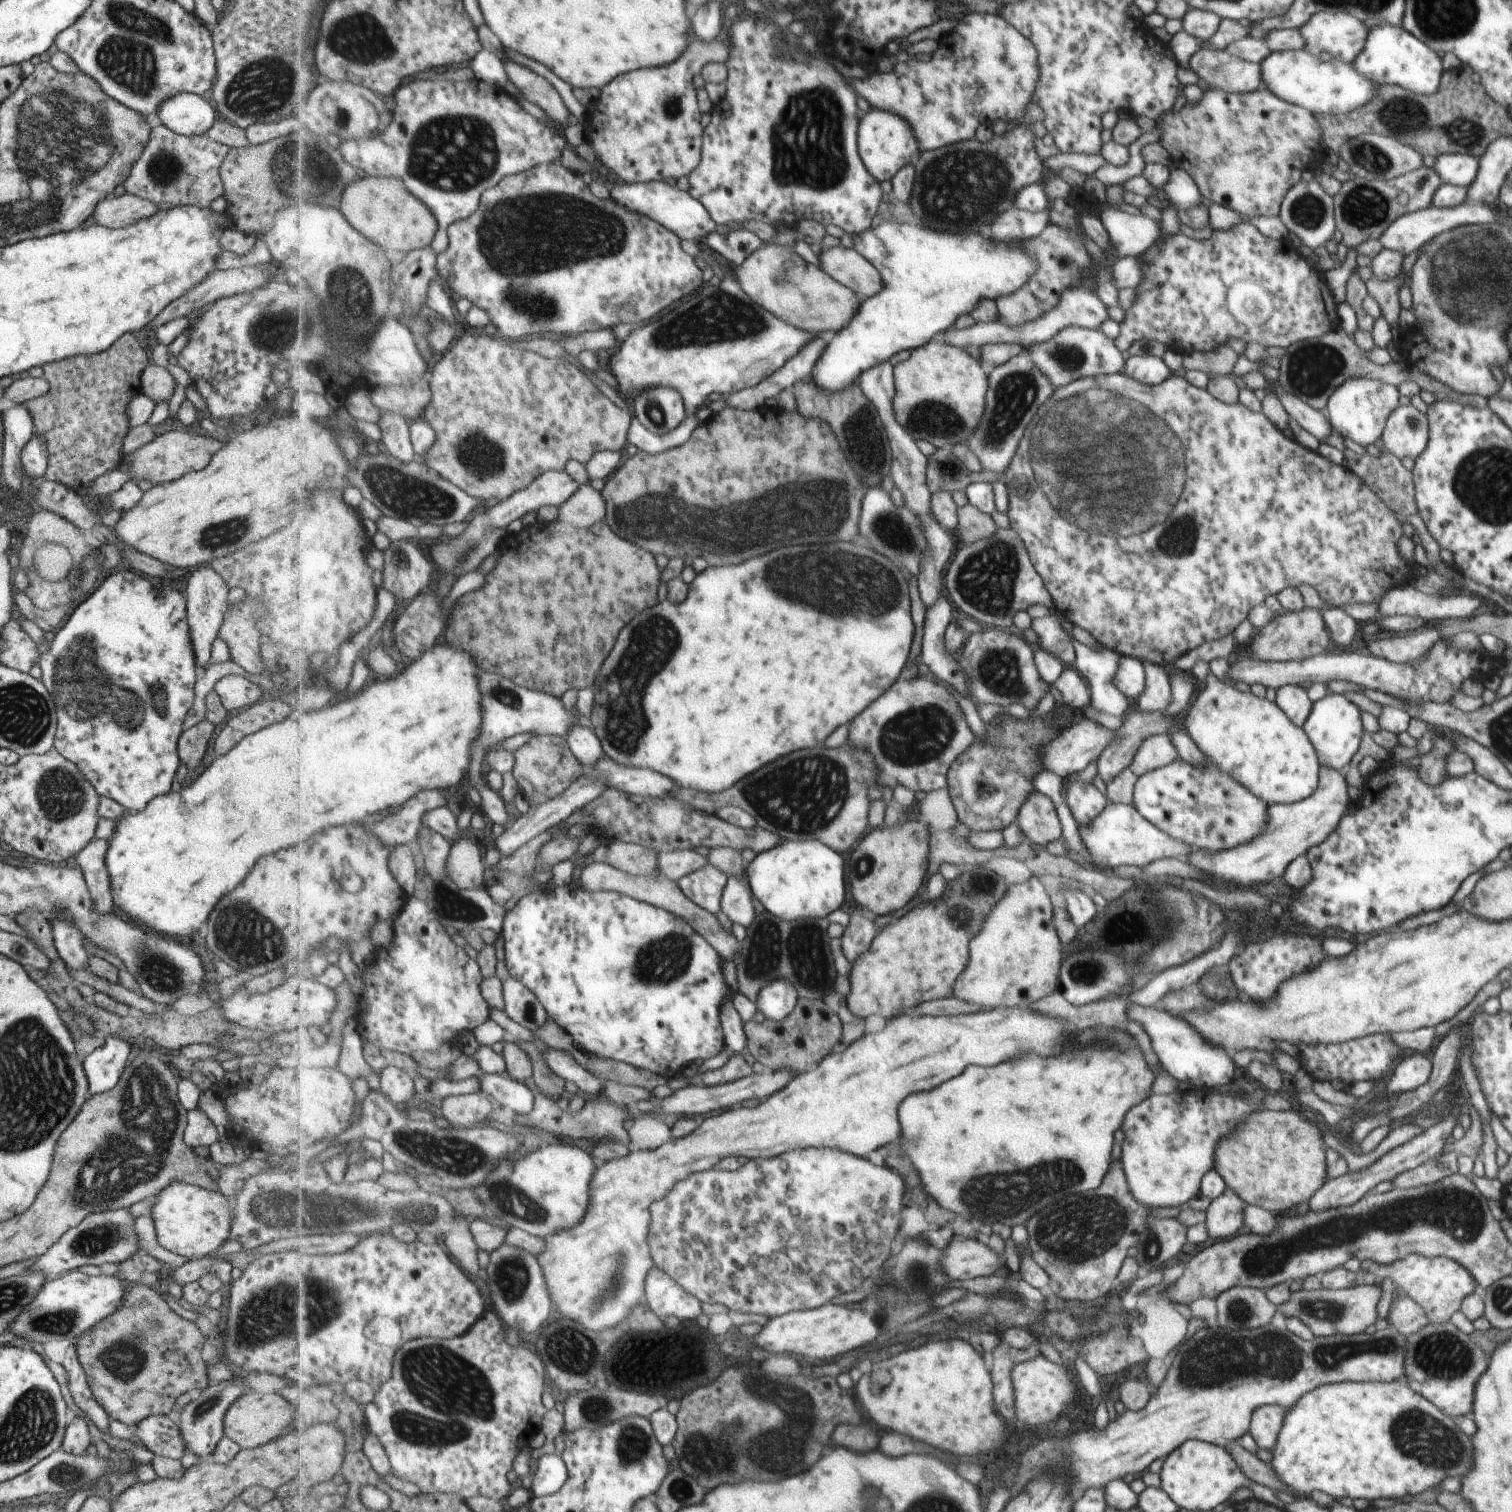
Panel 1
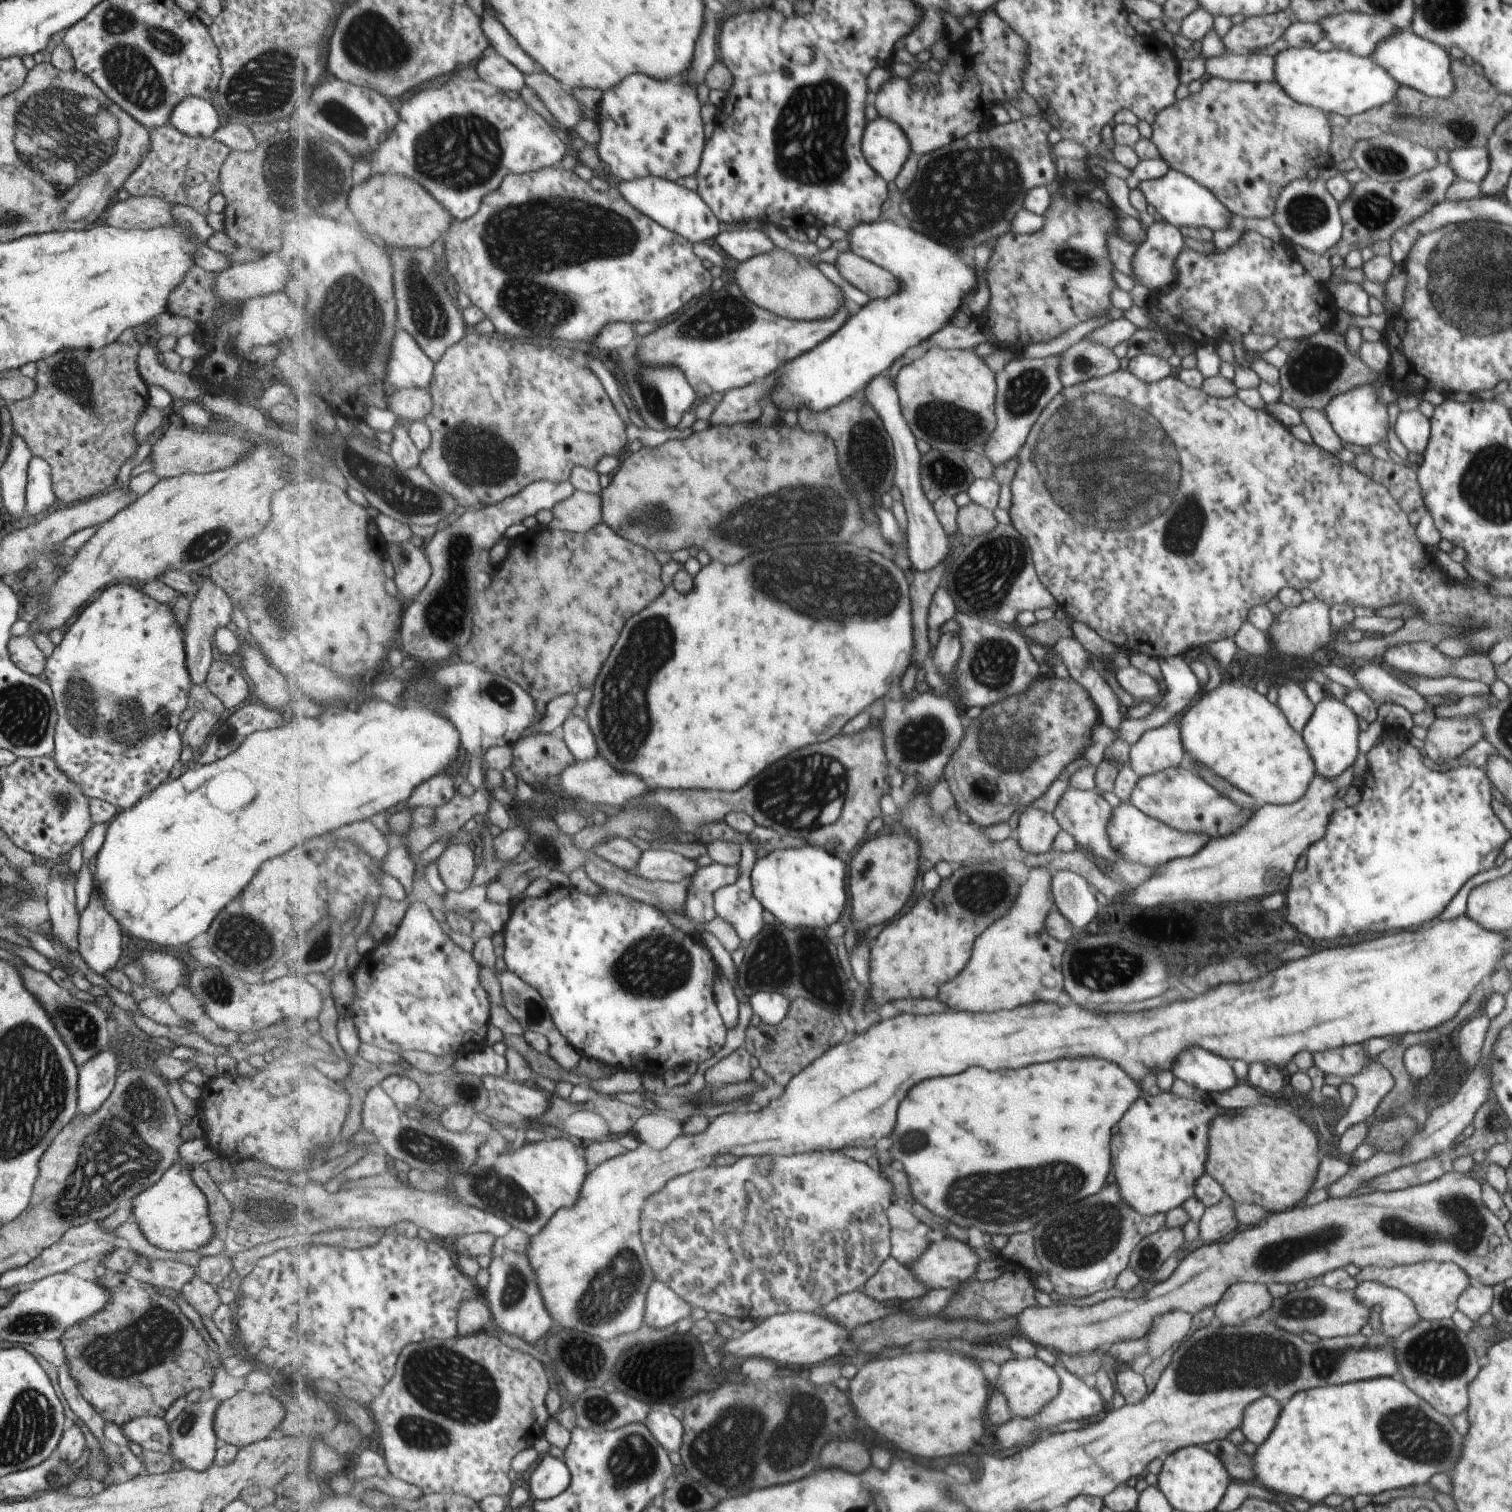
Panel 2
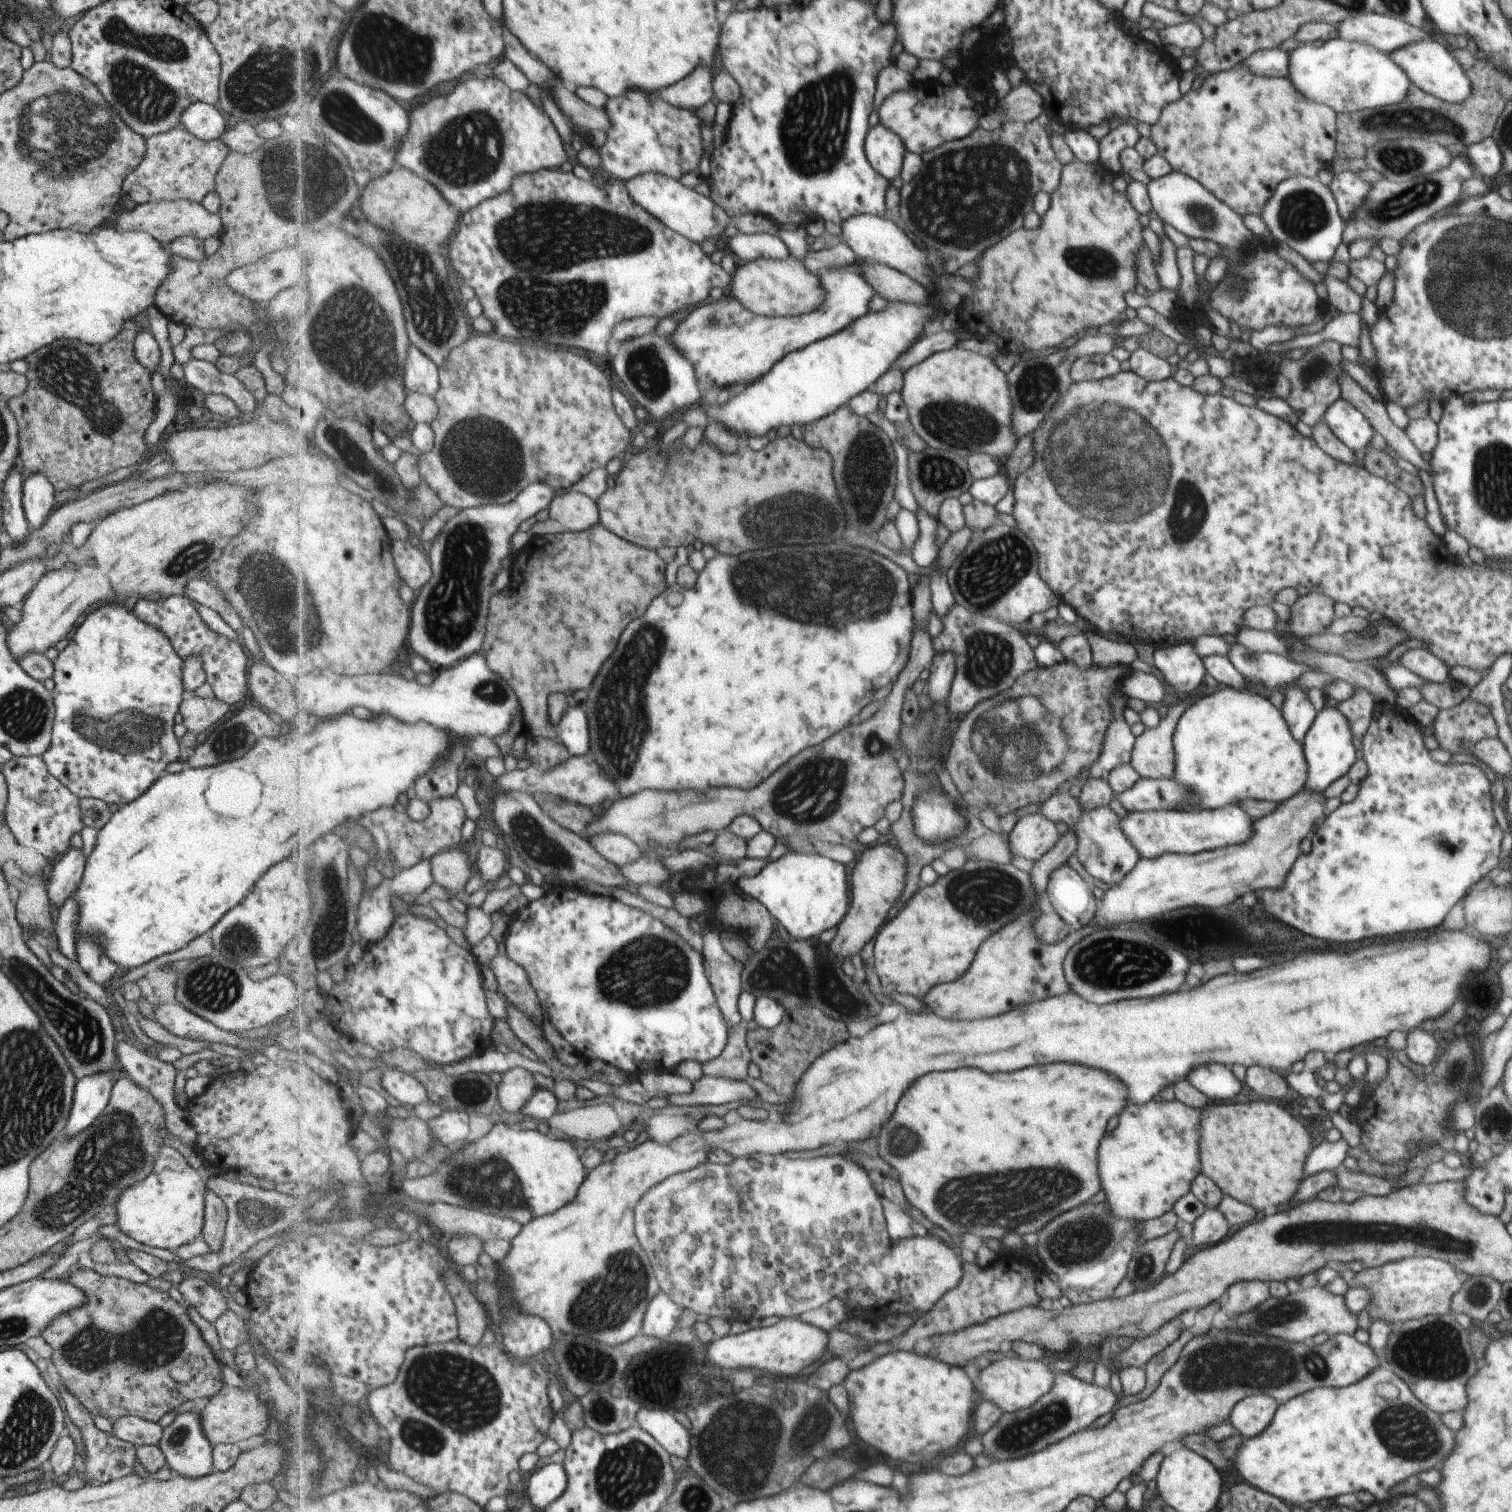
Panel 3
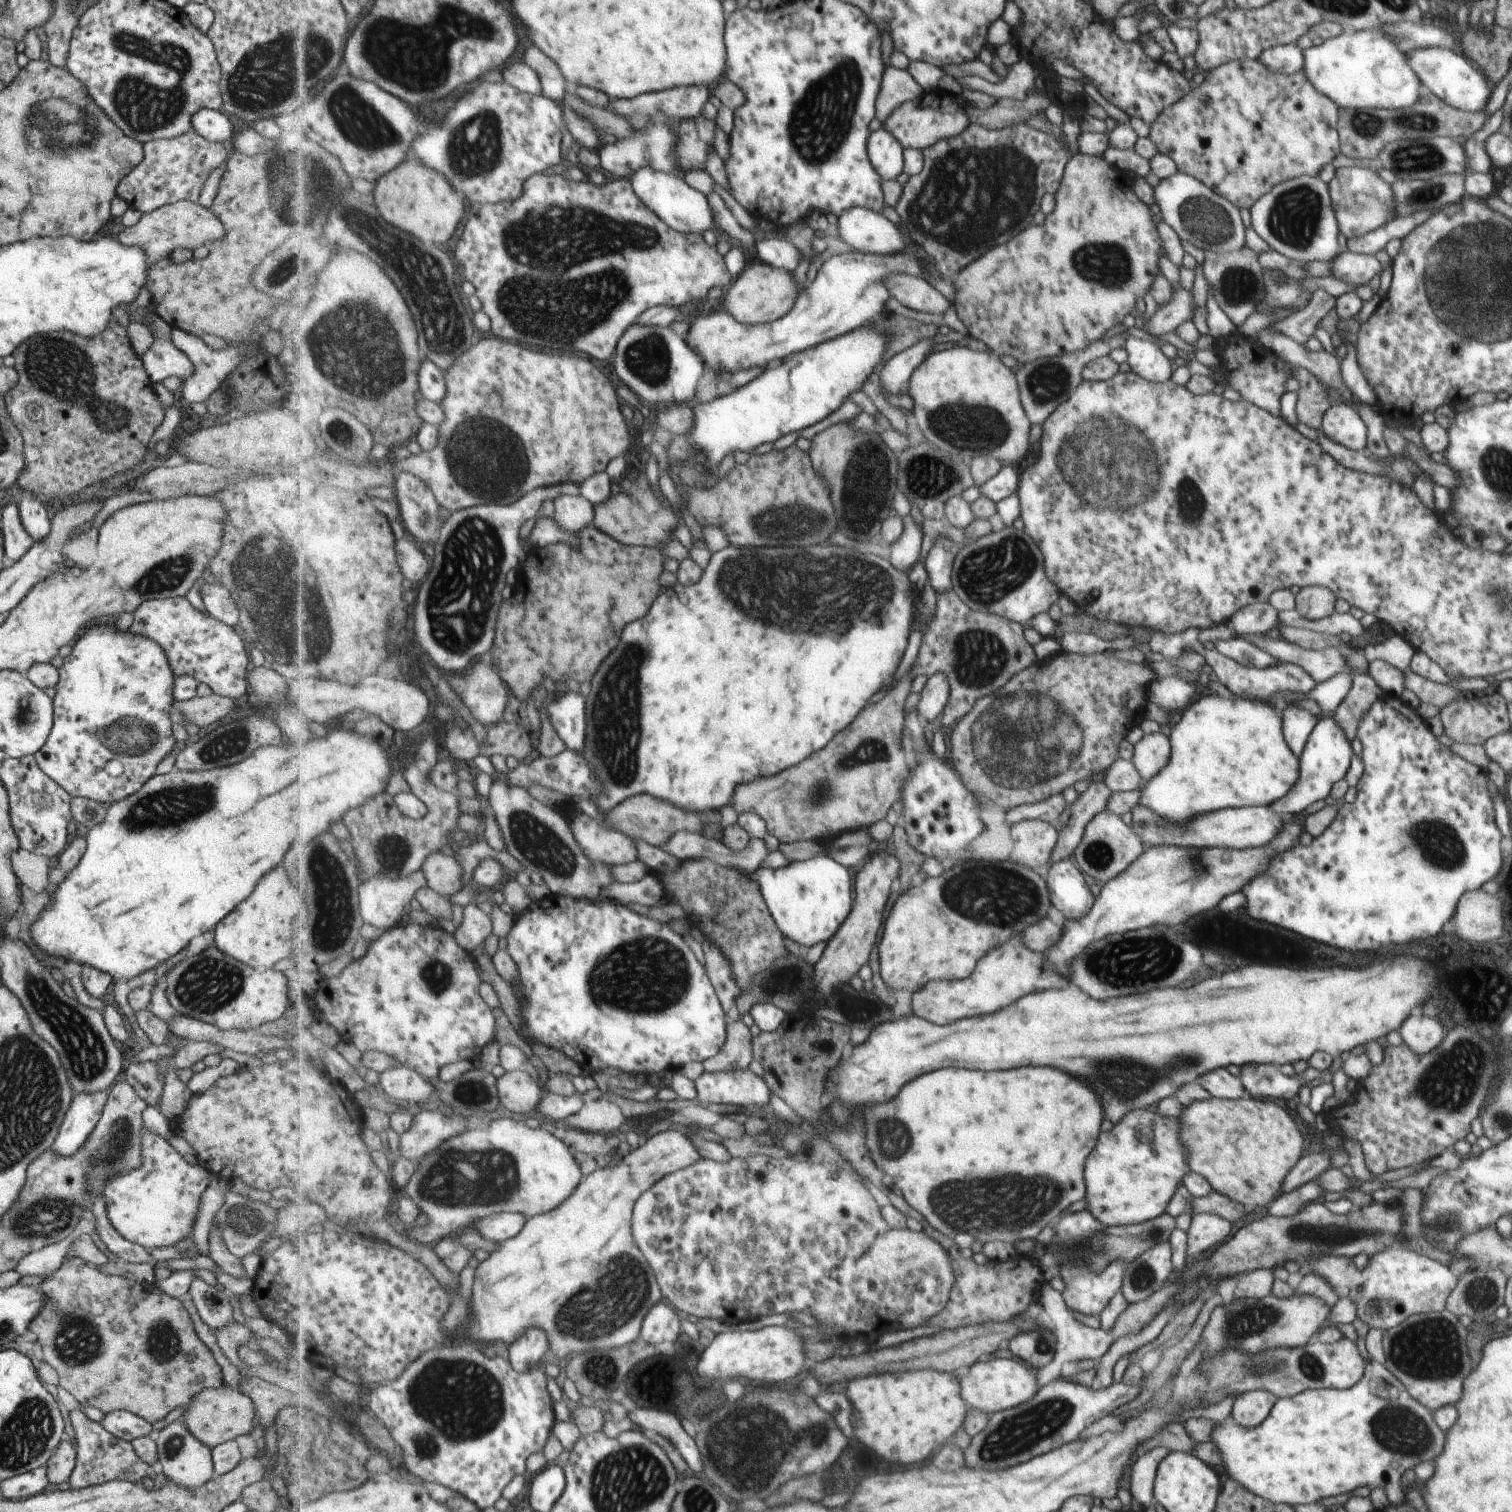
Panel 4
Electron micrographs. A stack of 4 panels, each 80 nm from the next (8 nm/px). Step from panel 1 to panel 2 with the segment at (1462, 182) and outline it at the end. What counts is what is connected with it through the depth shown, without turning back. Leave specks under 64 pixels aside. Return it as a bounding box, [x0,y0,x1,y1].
[1447,146,1488,184]

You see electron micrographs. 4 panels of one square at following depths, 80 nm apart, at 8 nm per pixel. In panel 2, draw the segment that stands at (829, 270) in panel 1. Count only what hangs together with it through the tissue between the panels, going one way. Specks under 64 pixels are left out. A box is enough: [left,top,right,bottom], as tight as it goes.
[834,250,899,299]

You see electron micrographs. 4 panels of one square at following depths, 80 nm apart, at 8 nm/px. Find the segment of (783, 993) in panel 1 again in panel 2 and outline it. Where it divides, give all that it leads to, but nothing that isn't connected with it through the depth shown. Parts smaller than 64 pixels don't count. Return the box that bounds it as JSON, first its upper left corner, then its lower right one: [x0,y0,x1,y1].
[749,991,791,1025]

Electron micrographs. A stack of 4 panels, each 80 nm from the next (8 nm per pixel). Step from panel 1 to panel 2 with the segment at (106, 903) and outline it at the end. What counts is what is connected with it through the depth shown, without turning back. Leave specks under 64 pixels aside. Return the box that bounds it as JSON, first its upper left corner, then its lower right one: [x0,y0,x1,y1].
[77,854,125,976]

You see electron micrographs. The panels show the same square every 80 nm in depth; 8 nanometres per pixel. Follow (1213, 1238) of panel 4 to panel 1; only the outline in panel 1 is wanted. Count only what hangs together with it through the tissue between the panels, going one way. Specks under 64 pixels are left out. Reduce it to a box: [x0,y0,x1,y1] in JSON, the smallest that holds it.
[1204,1188,1245,1241]

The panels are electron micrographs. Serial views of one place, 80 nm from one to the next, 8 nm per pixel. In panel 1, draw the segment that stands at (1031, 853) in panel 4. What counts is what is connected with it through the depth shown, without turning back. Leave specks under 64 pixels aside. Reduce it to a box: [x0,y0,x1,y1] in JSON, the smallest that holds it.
[1015,791,1061,847]

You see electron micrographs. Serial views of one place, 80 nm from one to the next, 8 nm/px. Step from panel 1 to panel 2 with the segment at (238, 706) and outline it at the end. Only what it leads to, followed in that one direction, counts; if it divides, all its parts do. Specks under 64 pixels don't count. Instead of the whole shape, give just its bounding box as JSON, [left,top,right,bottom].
[206,655,251,708]

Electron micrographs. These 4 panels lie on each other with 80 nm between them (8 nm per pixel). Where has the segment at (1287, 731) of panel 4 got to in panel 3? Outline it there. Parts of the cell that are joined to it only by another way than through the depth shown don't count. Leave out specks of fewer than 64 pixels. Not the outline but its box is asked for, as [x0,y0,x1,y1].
[1280,683,1316,745]

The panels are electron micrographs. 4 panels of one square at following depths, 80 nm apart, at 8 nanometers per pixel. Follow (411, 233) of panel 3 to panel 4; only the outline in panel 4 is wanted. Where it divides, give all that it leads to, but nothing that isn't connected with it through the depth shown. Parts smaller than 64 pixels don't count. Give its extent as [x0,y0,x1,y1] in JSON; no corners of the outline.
[372,158,467,244]

